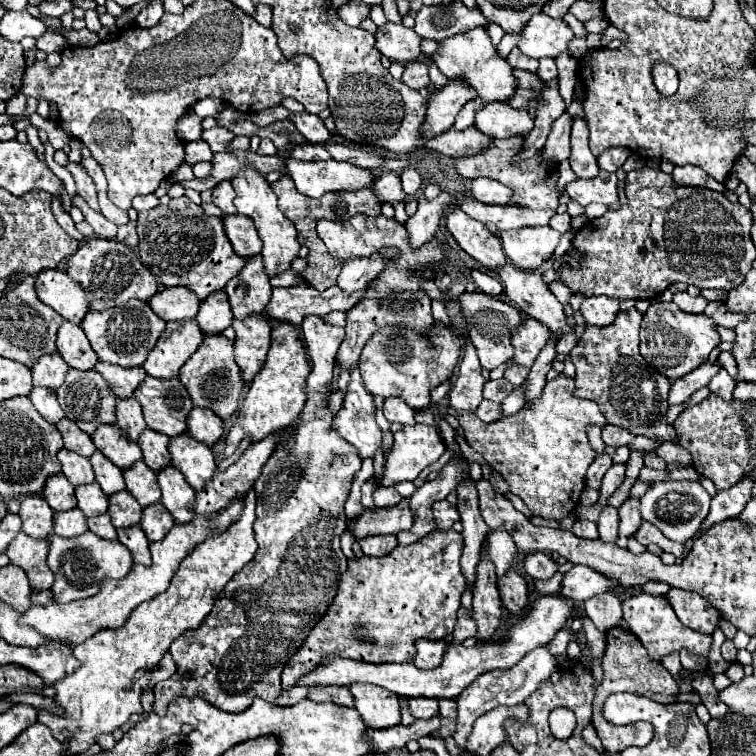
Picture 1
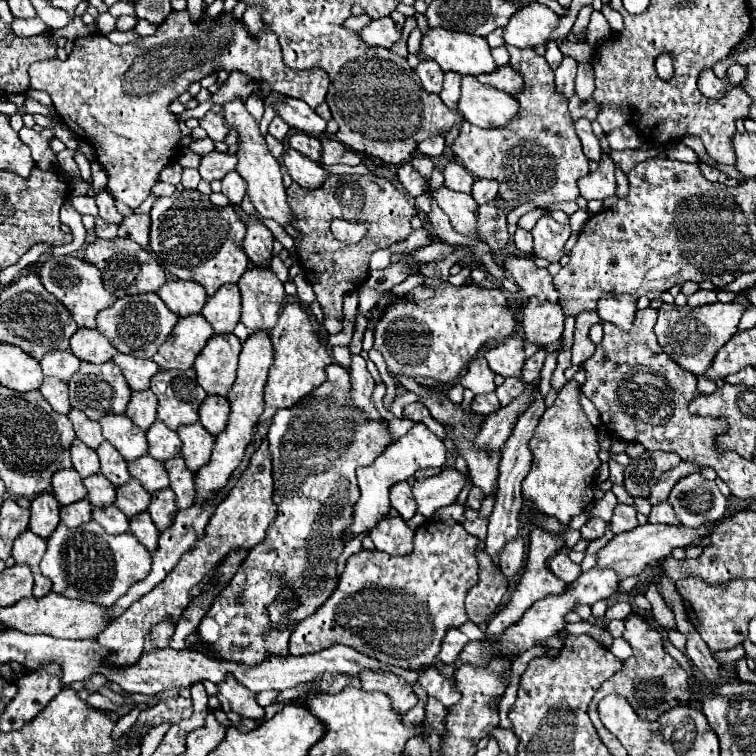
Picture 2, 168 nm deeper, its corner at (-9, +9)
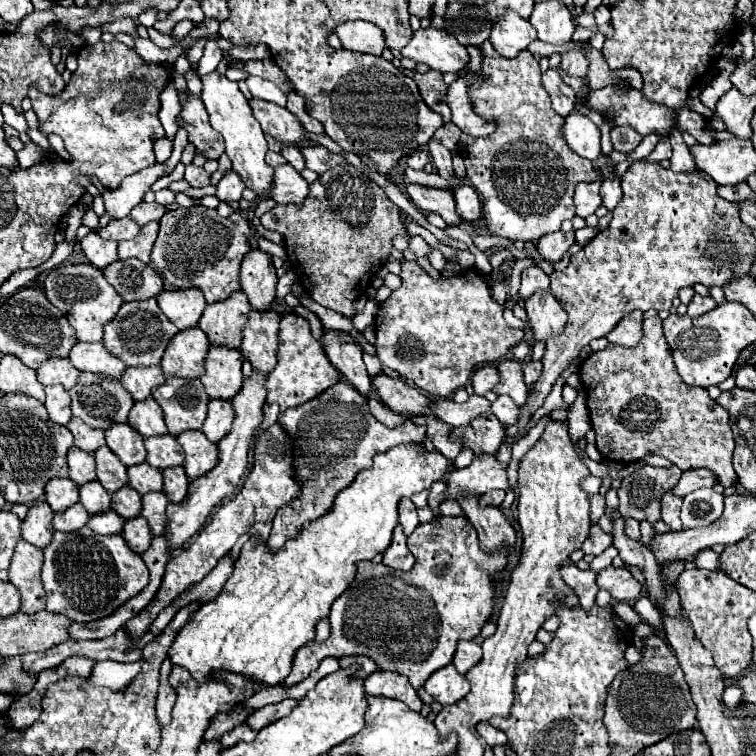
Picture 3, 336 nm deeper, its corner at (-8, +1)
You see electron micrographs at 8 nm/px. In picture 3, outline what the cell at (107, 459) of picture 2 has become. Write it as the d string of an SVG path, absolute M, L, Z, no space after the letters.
M107 446L95 450L95 462L97 462L97 480L103 484L107 492L117 492L119 488L127 486L127 468Z

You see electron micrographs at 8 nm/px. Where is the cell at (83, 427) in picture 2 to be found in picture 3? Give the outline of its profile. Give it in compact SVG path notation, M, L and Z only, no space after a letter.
M71 418L71 422L67 424L67 428L73 432L75 438L75 446L85 450L85 452L95 452L99 446L105 444L105 436L103 430L95 430L89 428L83 420L79 418Z

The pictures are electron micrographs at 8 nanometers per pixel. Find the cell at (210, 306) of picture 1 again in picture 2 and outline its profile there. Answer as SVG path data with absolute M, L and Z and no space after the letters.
M224 284L214 296L210 296L200 312L214 332L230 334L240 320L240 290L236 284Z

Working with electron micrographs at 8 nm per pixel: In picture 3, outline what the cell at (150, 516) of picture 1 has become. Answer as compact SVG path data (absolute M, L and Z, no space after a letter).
M151 492L147 496L143 496L143 516L147 518L149 522L149 528L155 536L163 534L165 532L165 526L167 526L167 496L163 492Z

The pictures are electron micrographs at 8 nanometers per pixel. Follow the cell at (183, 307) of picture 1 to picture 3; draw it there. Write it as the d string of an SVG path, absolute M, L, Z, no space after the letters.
M187 288L187 290L163 290L157 296L157 304L163 310L163 314L179 328L191 328L197 326L207 302L203 298L203 292L199 288Z

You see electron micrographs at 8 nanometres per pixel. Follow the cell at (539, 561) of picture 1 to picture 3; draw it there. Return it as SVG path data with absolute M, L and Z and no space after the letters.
M575 564L561 566L561 578L577 592L581 600L581 608L589 612L595 606L595 596L599 588L595 588L595 572L579 570Z

